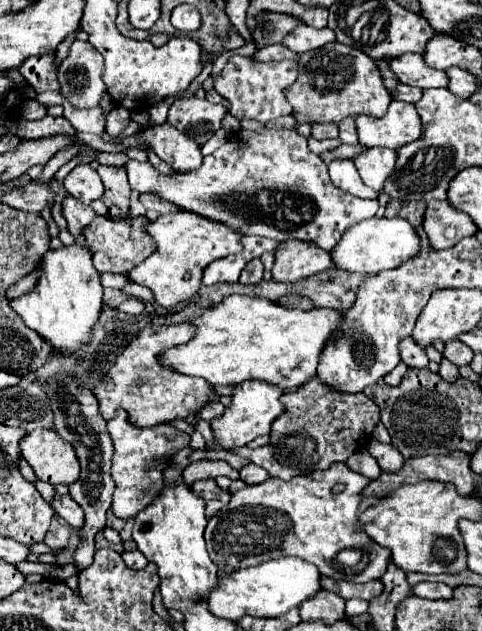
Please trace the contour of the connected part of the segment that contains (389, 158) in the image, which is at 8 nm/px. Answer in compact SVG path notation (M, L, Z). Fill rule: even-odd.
M370 148L370 150L362 152L360 156L356 156L354 164L358 166L358 172L360 172L364 184L380 192L384 182L390 178L390 174L394 174L396 160L398 160L396 150Z

